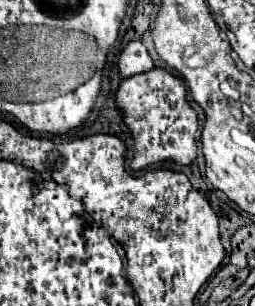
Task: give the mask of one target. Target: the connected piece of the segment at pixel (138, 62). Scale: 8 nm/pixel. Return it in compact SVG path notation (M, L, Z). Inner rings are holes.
M139 40L129 42L121 50L121 56L119 56L119 62L117 62L117 70L119 70L121 78L147 72L147 70L151 70L151 66L153 66L153 60L147 54L147 48Z

